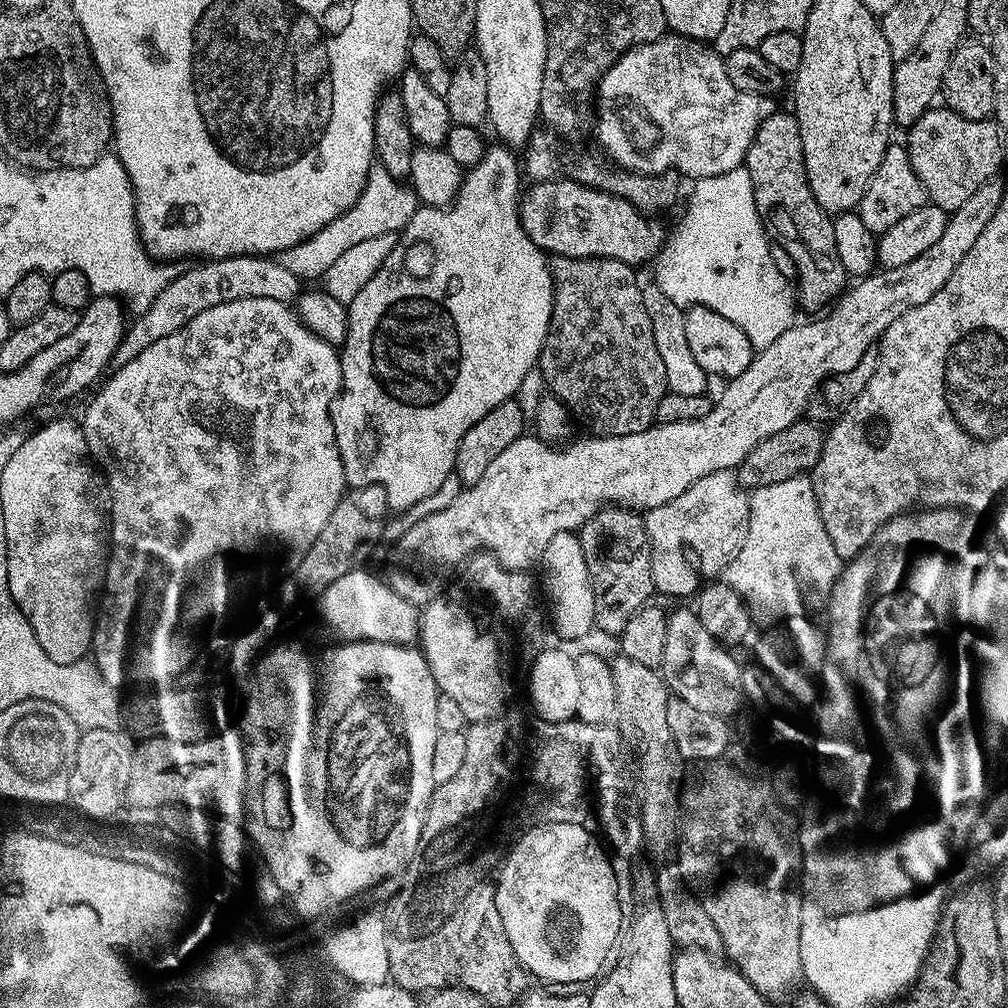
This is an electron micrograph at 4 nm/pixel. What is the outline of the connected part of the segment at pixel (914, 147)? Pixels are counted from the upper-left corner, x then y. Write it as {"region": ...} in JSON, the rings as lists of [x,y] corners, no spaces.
{"region":[[[933,106],[907,129],[906,147],[914,174],[922,178],[931,203],[950,214],[978,190],[987,180],[993,179],[1004,160],[1002,129],[995,119],[971,120],[947,106]]]}

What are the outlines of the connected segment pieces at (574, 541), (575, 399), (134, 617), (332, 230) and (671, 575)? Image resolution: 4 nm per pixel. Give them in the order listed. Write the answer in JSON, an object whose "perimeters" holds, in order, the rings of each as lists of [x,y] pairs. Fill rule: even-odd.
{"perimeters":[[[[575,531],[554,534],[550,546],[546,546],[544,551],[542,568],[545,568],[544,588],[552,603],[552,624],[557,634],[564,640],[582,639],[594,628],[594,590],[579,535]]],[[[555,255],[551,257],[550,267],[552,269],[552,317],[538,361],[538,369],[544,376],[547,391],[558,397],[569,413],[575,419],[577,416],[588,427],[589,433],[597,436],[638,434],[642,430],[653,427],[656,424],[658,402],[662,402],[664,393],[668,391],[668,383],[666,382],[666,365],[658,354],[658,345],[654,343],[654,329],[650,326],[650,317],[646,315],[646,305],[642,303],[642,280],[636,277],[637,269],[631,264],[617,260],[599,258],[575,260],[569,256]]],[[[238,298],[203,310],[198,318],[186,322],[182,330],[158,338],[154,346],[146,346],[138,358],[130,358],[130,362],[119,365],[115,371],[91,393],[92,401],[82,419],[89,457],[98,465],[106,481],[106,496],[110,501],[108,563],[92,626],[90,656],[102,678],[114,686],[128,684],[131,680],[149,680],[156,684],[152,686],[160,686],[175,681],[193,663],[197,655],[196,639],[207,624],[222,623],[247,592],[254,591],[267,576],[275,574],[279,564],[298,563],[302,554],[310,550],[314,538],[318,538],[322,526],[326,526],[330,514],[334,514],[334,506],[345,499],[344,467],[328,409],[333,394],[340,390],[340,353],[314,335],[287,303],[269,298]]],[[[373,166],[368,172],[368,181],[362,194],[334,222],[330,222],[318,234],[314,234],[306,242],[300,242],[290,250],[282,253],[282,261],[286,269],[298,277],[303,277],[304,272],[313,272],[316,278],[323,278],[326,270],[345,250],[350,250],[357,242],[374,238],[377,234],[397,234],[404,231],[415,214],[418,207],[416,193],[407,183],[398,181],[386,171],[385,168]]],[[[718,470],[698,478],[690,490],[670,498],[657,508],[643,513],[644,529],[650,542],[652,587],[668,596],[699,593],[705,582],[719,577],[726,565],[746,542],[750,522],[749,493],[740,485],[737,473]]]]}

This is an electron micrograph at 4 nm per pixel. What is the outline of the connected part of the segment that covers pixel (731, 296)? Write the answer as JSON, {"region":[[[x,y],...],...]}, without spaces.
{"region":[[[741,166],[726,170],[726,174],[701,176],[693,184],[696,185],[688,196],[684,217],[677,222],[673,232],[671,229],[664,247],[660,249],[660,254],[654,261],[654,283],[662,290],[662,294],[666,294],[666,298],[670,298],[670,302],[681,306],[701,304],[722,314],[722,318],[730,318],[730,322],[740,328],[760,328],[759,347],[770,346],[770,342],[774,342],[778,334],[792,327],[792,315],[798,312],[798,308],[794,303],[793,289],[792,292],[788,289],[789,281],[778,272],[773,259],[770,258],[770,240],[754,206],[754,186],[750,182],[748,169]]]}

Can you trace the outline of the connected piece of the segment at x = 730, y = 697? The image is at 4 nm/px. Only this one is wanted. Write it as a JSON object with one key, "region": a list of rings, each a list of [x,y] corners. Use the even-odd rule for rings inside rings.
{"region":[[[691,607],[676,608],[667,613],[666,646],[662,646],[659,671],[671,695],[682,698],[690,706],[705,714],[732,718],[741,711],[744,700],[741,661],[731,656],[729,649],[716,640]],[[740,708],[740,709],[739,709]]]}

